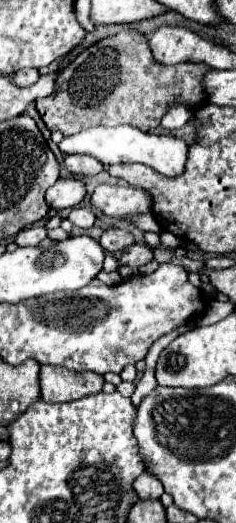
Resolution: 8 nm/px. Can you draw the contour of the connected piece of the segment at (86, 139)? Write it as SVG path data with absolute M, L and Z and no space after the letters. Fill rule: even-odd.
M117 125L117 127L91 127L85 131L79 131L75 135L63 137L63 141L59 143L59 149L65 155L73 155L73 153L85 153L85 155L93 155L95 159L99 159L105 165L115 165L115 163L141 163L147 165L151 169L155 169L157 173L165 175L165 177L177 177L183 173L185 169L185 161L187 161L187 143L179 137L173 135L153 135L153 133L145 133L137 127L131 125Z

